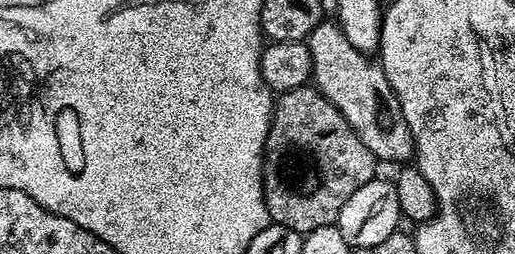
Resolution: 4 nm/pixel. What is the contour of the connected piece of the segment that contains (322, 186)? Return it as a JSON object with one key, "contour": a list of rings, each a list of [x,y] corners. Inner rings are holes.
{"contour":[[[293,88],[275,99],[274,116],[270,119],[266,150],[262,157],[262,189],[273,223],[303,234],[329,224],[337,225],[344,202],[348,202],[348,198],[352,198],[352,194],[356,194],[364,182],[375,179],[374,164],[376,157],[372,150],[360,142],[340,110],[336,110],[336,106],[332,106],[332,102],[328,102],[328,98],[324,98],[317,88]]]}

